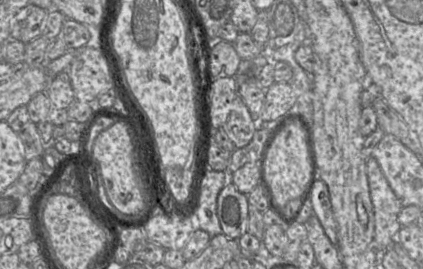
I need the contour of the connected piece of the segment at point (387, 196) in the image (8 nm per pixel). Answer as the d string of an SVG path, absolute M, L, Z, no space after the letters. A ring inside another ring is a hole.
M373 157L366 159L366 172L375 217L374 249L384 252L401 229L398 217L403 206Z

